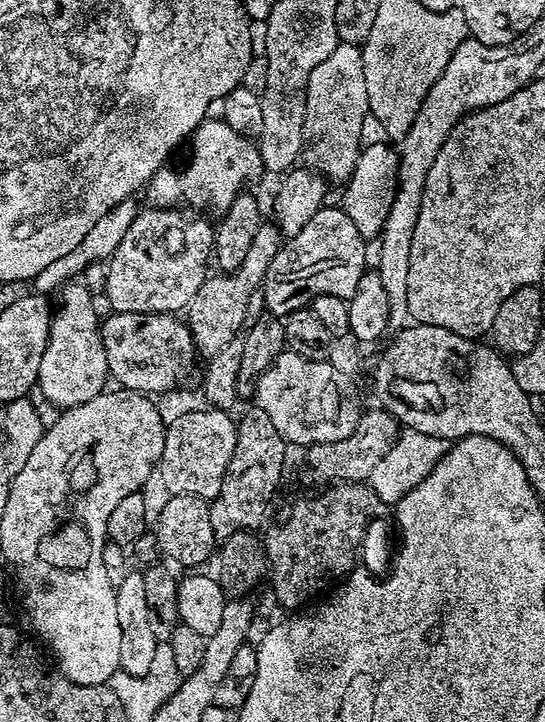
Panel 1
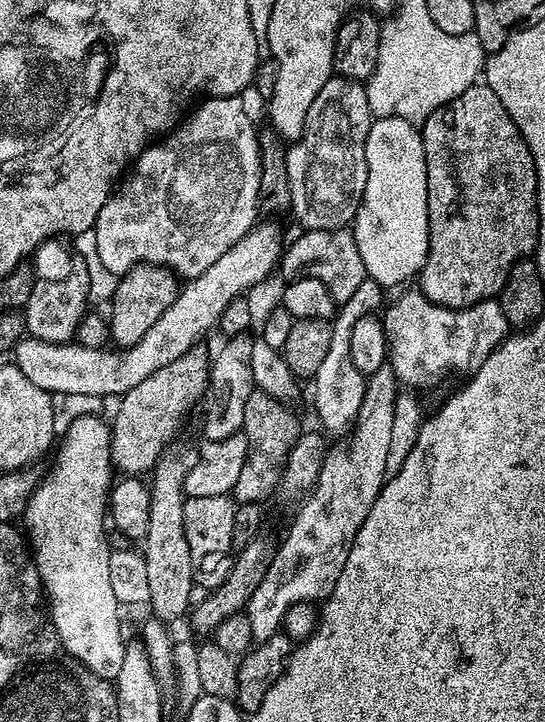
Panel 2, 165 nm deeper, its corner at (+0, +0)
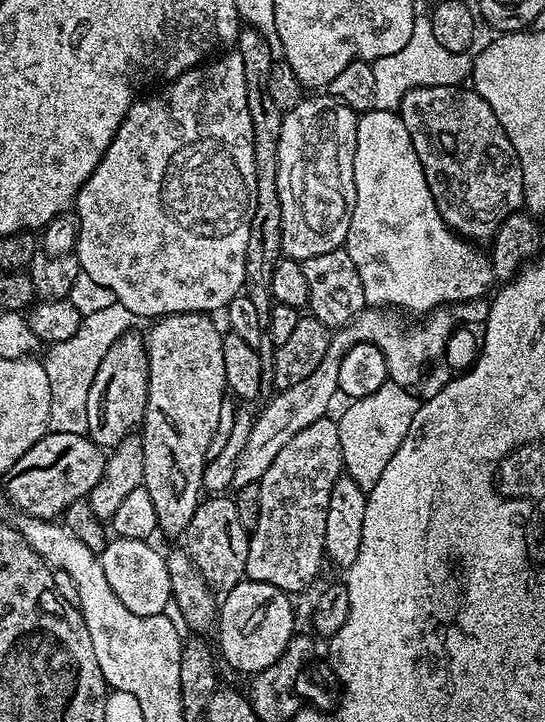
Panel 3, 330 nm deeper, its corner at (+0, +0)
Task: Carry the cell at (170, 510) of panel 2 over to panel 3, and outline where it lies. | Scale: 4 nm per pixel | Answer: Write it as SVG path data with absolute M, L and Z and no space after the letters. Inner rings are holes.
M177 312L174 316L166 316L155 321L156 324L149 332L146 332L148 345L148 401L146 402L146 414L142 425L142 447L144 450L144 482L143 487L154 498L154 514L158 514L157 529L168 536L183 537L190 526L190 520L194 512L198 510L202 501L202 489L204 486L204 465L208 463L207 447L214 437L215 428L218 426L219 414L225 406L226 397L226 371L223 365L223 340L221 330L216 329L216 324L211 315L202 312Z

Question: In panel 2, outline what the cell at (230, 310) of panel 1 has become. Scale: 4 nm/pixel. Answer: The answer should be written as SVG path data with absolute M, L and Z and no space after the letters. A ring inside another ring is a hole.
M197 346L182 354L180 358L174 358L170 366L162 366L162 370L154 370L150 378L138 382L134 390L124 393L119 397L116 408L116 417L111 417L112 430L112 467L120 474L145 474L155 469L156 463L164 455L169 447L168 442L175 436L180 428L180 423L192 412L192 407L209 391L209 367L210 352L204 346Z

